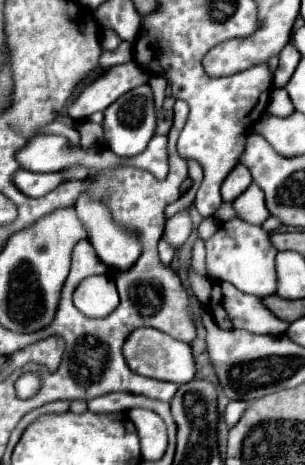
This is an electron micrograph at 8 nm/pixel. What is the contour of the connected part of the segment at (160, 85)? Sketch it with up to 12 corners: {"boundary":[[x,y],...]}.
{"boundary":[[151,76],[155,108],[161,110],[168,84],[161,76]]}

